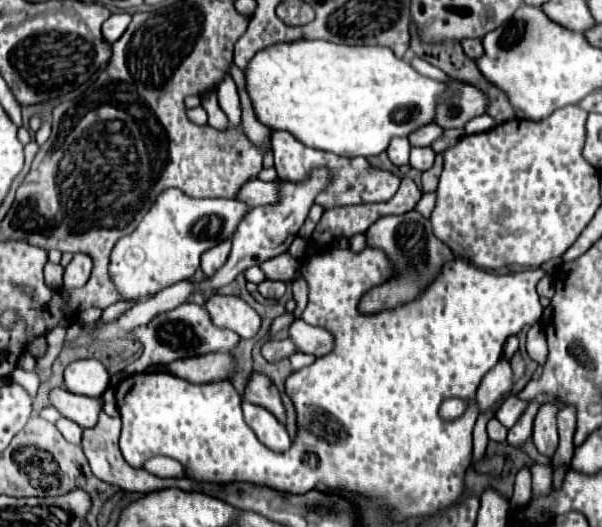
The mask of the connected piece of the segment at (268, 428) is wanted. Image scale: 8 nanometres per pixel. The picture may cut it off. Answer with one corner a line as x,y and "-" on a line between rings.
244,401
242,413
244,413
248,427
256,433
256,437
266,447
276,449
276,451
286,451
290,447
290,437
288,437
284,425
274,415
270,415
268,409

